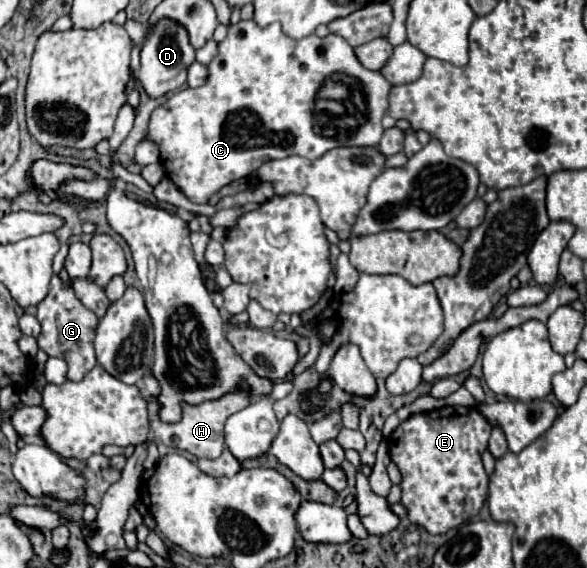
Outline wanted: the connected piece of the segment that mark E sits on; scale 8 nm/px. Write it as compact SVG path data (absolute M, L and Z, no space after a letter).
M443 407L427 413L411 415L405 423L401 423L389 437L389 455L391 461L399 467L401 473L401 505L407 509L407 517L413 525L425 529L431 535L447 533L453 527L469 521L479 513L487 499L487 483L489 477L481 463L481 453L487 449L487 441L491 435L491 423L479 413L475 407Z

